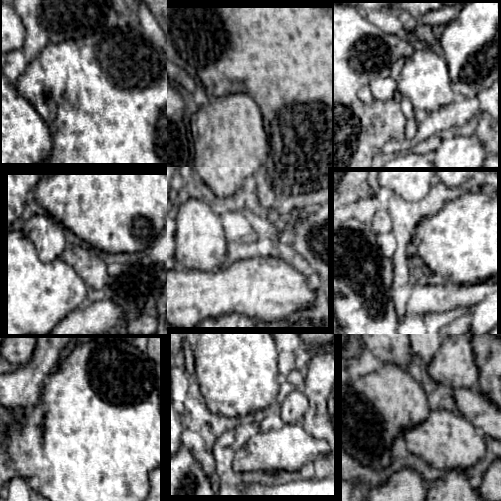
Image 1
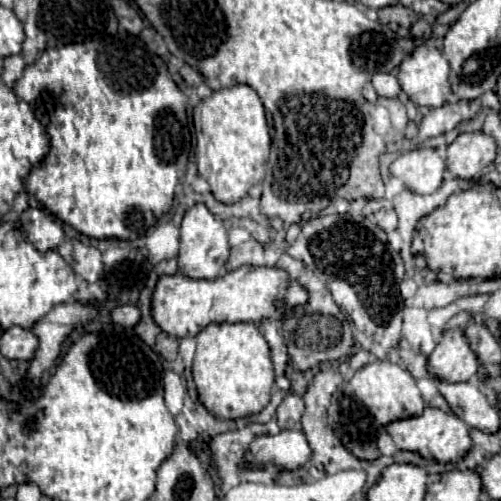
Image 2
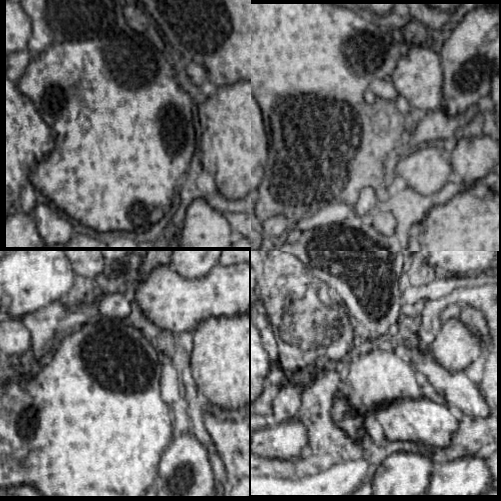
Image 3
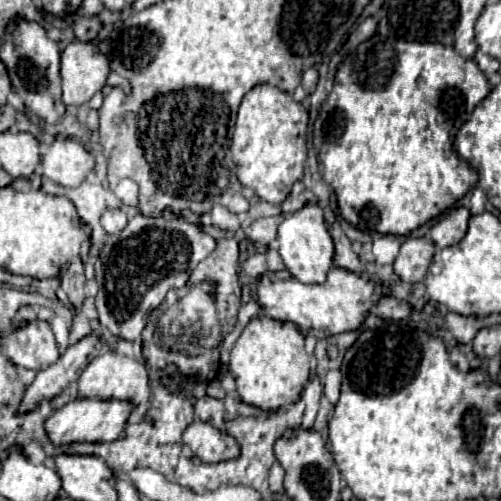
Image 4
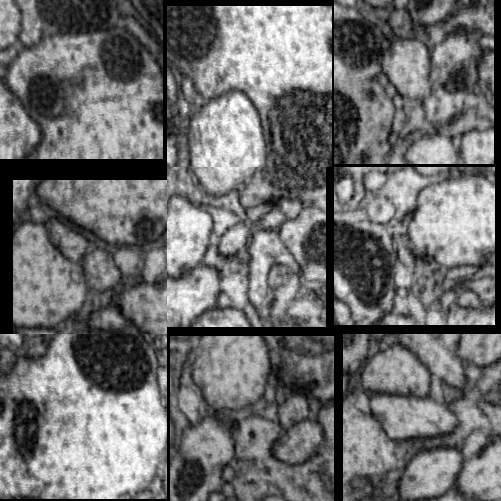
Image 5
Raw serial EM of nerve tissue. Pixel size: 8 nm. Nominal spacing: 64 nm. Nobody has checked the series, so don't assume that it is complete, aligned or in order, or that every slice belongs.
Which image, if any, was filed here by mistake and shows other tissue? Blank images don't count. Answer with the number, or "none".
none

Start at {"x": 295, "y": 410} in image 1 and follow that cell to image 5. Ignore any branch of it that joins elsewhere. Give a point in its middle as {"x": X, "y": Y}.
{"x": 295, "y": 410}

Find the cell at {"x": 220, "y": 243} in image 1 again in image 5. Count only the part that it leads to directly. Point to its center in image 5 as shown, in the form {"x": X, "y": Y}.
{"x": 181, "y": 238}

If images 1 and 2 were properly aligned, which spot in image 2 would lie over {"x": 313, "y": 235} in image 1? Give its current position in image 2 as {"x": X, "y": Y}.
{"x": 319, "y": 242}

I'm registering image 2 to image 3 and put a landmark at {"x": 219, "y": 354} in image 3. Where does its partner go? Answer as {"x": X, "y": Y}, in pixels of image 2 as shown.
{"x": 221, "y": 359}

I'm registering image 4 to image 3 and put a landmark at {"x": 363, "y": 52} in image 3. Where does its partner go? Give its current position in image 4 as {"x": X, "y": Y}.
{"x": 135, "y": 48}

